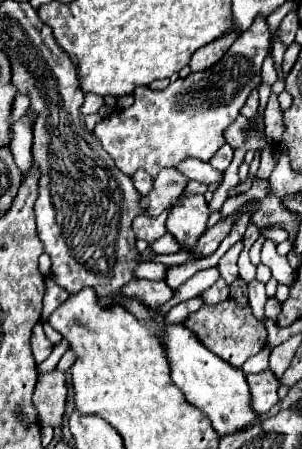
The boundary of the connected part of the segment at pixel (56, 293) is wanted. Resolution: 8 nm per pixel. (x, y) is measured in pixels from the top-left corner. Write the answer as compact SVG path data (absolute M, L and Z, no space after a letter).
M48 278L45 281L45 300L43 300L43 318L41 318L41 322L45 322L49 316L51 316L51 312L57 308L57 306L61 306L71 294L69 292L65 292L59 284L56 284L53 279Z

